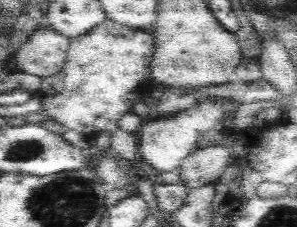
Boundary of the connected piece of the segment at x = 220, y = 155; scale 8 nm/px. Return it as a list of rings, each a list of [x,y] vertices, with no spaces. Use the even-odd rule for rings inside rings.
[[[225,146],[196,149],[182,159],[177,172],[183,185],[190,191],[218,181],[230,164],[231,154]]]

